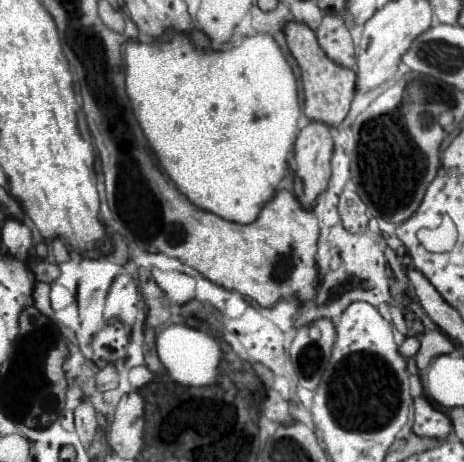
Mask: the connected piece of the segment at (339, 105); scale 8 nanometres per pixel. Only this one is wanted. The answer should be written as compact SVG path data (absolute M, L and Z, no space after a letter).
M286 23L284 35L286 35L286 43L288 43L290 53L302 71L302 83L306 87L306 95L304 95L306 117L310 121L326 123L328 127L338 127L344 121L344 117L350 109L350 103L354 99L356 73L352 69L346 69L346 67L332 63L332 59L328 59L324 55L324 51L320 49L320 45L316 41L316 33L306 23Z

